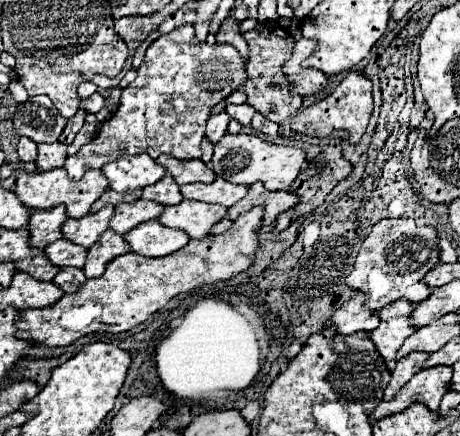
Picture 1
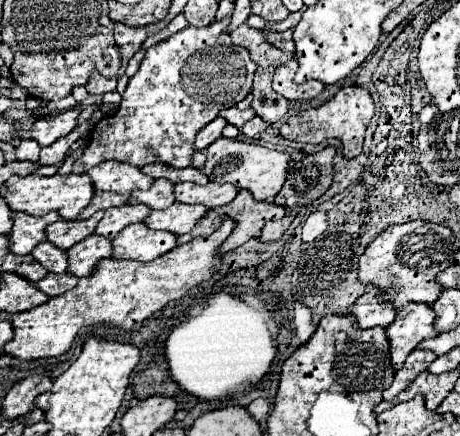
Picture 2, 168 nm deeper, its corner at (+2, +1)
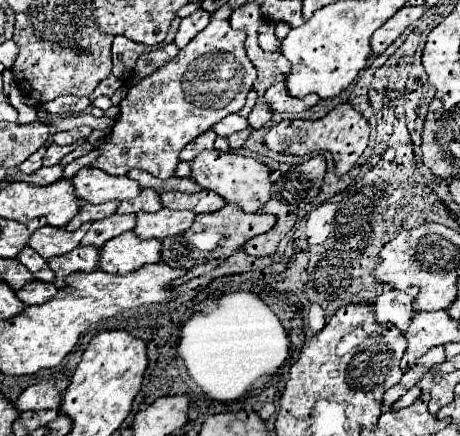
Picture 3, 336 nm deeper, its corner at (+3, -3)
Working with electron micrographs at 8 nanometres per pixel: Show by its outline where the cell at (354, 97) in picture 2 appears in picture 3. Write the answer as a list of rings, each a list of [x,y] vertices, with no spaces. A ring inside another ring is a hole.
[[[349,102],[335,106],[329,114],[325,114],[319,120],[283,120],[275,124],[269,134],[265,136],[265,144],[273,152],[285,152],[285,154],[311,154],[317,150],[329,150],[335,160],[335,172],[343,176],[349,172],[369,142],[369,122],[365,122],[365,116],[361,116]]]

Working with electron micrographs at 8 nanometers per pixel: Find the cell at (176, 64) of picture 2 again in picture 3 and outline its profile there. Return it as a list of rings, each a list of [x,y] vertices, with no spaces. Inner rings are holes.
[[[227,4],[215,10],[211,14],[209,26],[201,30],[185,48],[181,48],[179,54],[173,60],[169,60],[169,64],[163,64],[163,68],[157,68],[157,72],[145,76],[143,80],[139,80],[135,86],[129,88],[127,96],[119,104],[121,114],[115,120],[115,126],[111,128],[107,142],[99,146],[101,154],[97,156],[97,160],[93,160],[93,164],[89,164],[89,168],[99,168],[113,176],[125,176],[129,170],[141,168],[161,180],[167,180],[175,174],[179,154],[191,140],[209,130],[227,114],[239,112],[245,106],[245,98],[247,92],[253,88],[257,70],[245,54],[243,46],[245,32],[241,30],[235,32],[229,24],[231,12],[233,10]]]

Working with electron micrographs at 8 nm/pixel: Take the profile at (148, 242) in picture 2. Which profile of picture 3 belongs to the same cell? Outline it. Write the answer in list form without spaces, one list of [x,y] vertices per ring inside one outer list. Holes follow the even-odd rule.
[[[133,230],[115,236],[101,248],[99,270],[109,274],[127,274],[145,264],[161,260],[161,240],[141,240]]]

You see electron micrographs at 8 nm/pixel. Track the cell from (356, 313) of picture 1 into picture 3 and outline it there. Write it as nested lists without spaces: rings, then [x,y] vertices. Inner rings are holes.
[[[409,288],[403,292],[385,290],[381,296],[377,296],[375,302],[371,302],[371,306],[375,310],[377,324],[379,326],[393,324],[401,332],[405,332],[405,328],[409,326],[409,320],[415,314],[411,308],[411,302],[415,296],[417,296],[417,288]]]

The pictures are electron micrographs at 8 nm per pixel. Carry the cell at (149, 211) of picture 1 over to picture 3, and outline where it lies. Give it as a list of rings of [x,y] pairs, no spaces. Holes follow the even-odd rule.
[[[113,214],[105,220],[97,220],[93,222],[91,230],[85,234],[85,238],[81,240],[81,246],[103,246],[107,240],[133,230],[135,228],[135,214]]]

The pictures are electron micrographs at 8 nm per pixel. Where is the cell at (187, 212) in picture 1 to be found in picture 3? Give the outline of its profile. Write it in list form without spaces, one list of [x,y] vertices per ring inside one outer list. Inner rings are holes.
[[[163,208],[155,214],[147,214],[147,212],[139,212],[137,214],[137,224],[135,224],[135,234],[139,238],[167,238],[167,236],[175,236],[175,234],[183,234],[191,224],[193,224],[195,214],[189,210],[171,210],[171,208]]]

